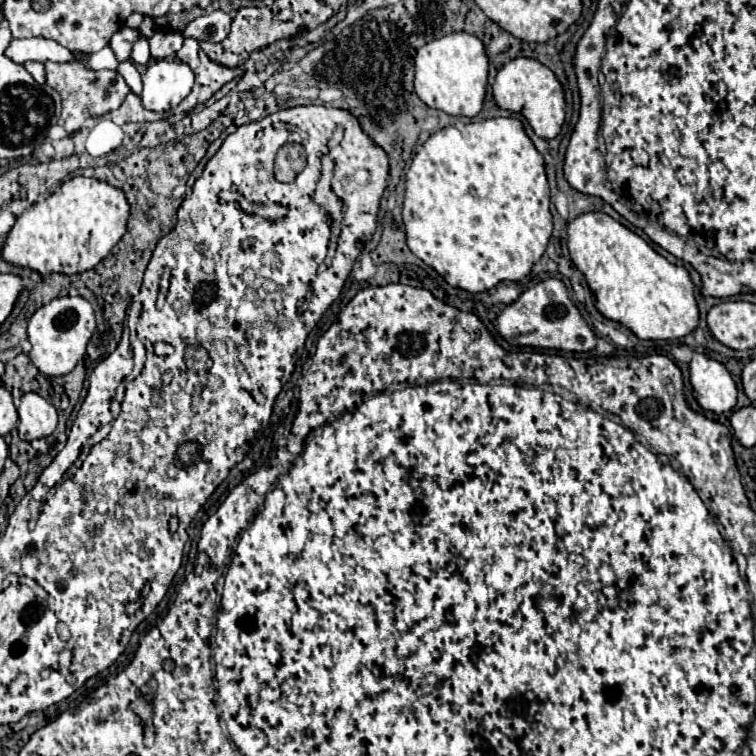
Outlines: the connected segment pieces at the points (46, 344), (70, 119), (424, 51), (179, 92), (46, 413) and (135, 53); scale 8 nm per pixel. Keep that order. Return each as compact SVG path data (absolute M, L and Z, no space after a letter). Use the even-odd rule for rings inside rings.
M82 296L56 298L34 312L28 322L28 340L32 344L30 358L34 366L46 376L62 376L74 370L74 366L84 358L86 344L96 328L94 310Z
M74 52L74 54L80 54L80 58L64 62L64 64L44 62L46 84L52 86L62 96L62 114L58 124L68 134L78 132L88 118L96 118L116 110L130 92L126 80L116 70L90 70L86 66L86 54L84 52Z
M452 32L428 42L416 54L414 88L422 102L452 116L476 116L482 110L488 80L488 56L480 38L468 32Z
M152 60L142 76L142 84L142 106L152 112L168 112L190 94L194 74L186 64L174 60Z
M34 392L22 396L22 402L18 406L18 416L20 416L18 436L26 442L50 436L58 424L56 408L46 398Z
M140 36L138 44L134 44L134 48L132 48L132 62L136 62L136 64L148 64L150 60L152 60L152 56L150 56L148 42L146 42L144 36Z

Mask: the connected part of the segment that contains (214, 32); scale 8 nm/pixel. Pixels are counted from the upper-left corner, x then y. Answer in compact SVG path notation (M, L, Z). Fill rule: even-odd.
M216 10L212 14L204 14L190 22L186 30L182 32L186 38L194 40L208 40L208 42L222 42L230 34L230 16L222 10Z

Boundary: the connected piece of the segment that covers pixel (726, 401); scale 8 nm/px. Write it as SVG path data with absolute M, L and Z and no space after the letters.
M696 352L690 362L690 382L696 400L704 410L722 414L736 406L738 388L722 362Z

